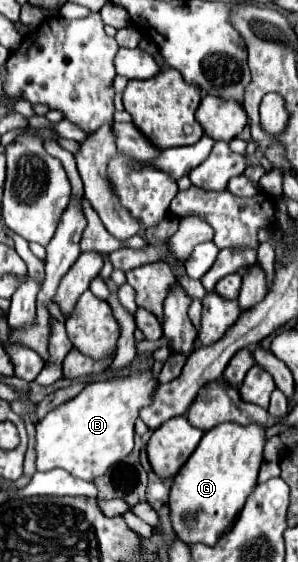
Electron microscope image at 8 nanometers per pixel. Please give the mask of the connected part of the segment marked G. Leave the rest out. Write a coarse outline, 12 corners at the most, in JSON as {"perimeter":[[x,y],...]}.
{"perimeter":[[223,422],[175,476],[173,530],[217,544],[257,484],[263,424]]}

